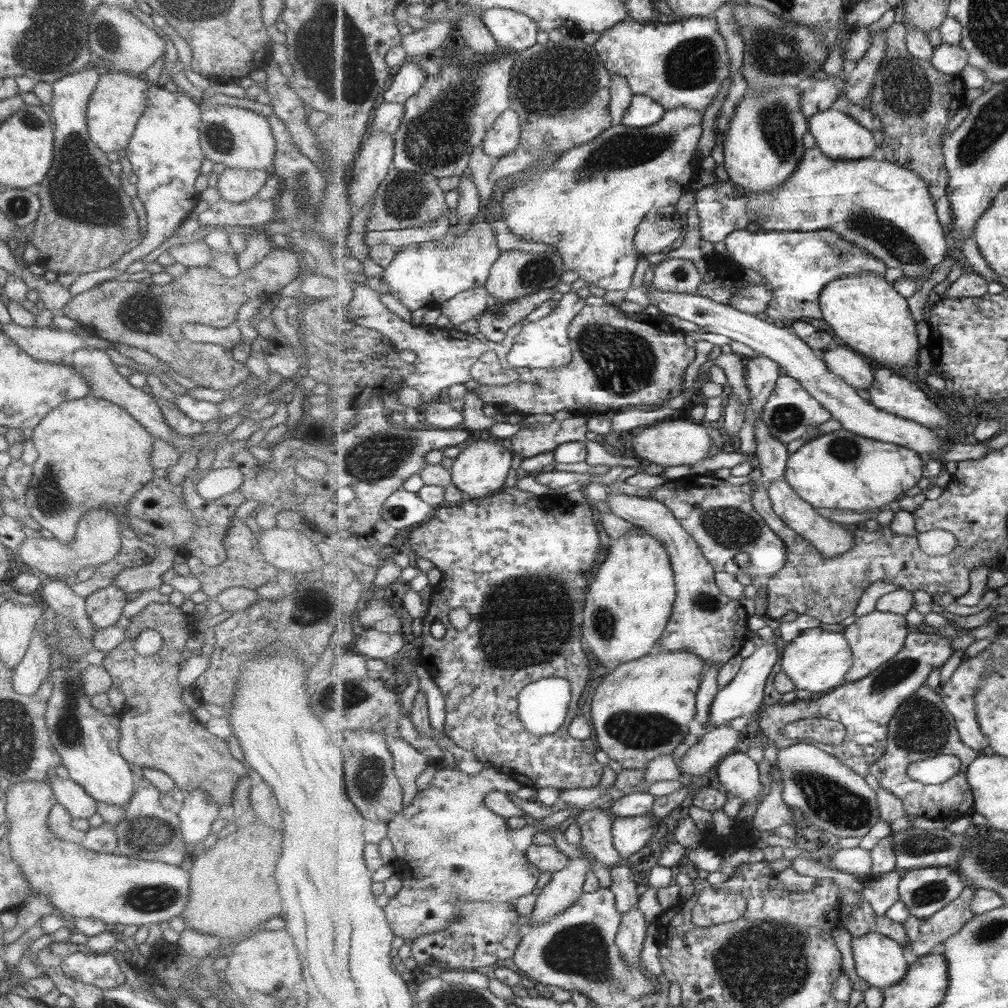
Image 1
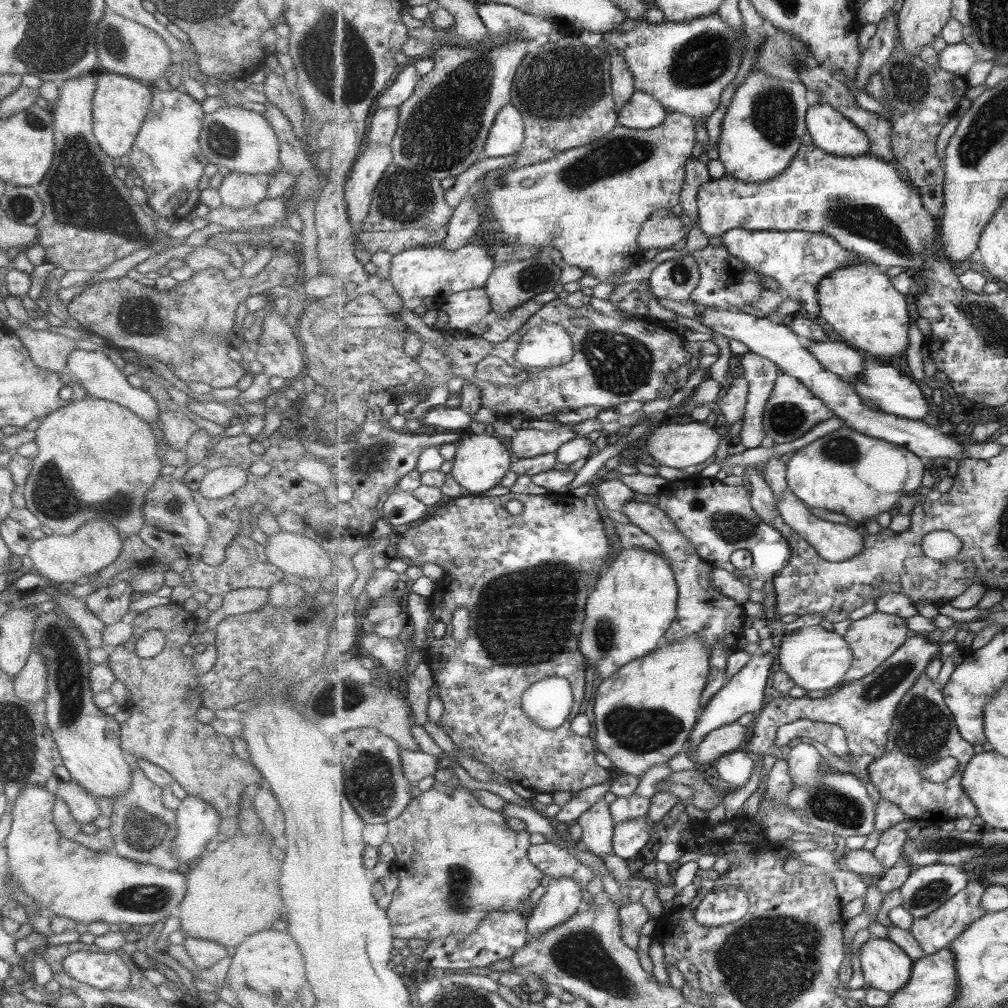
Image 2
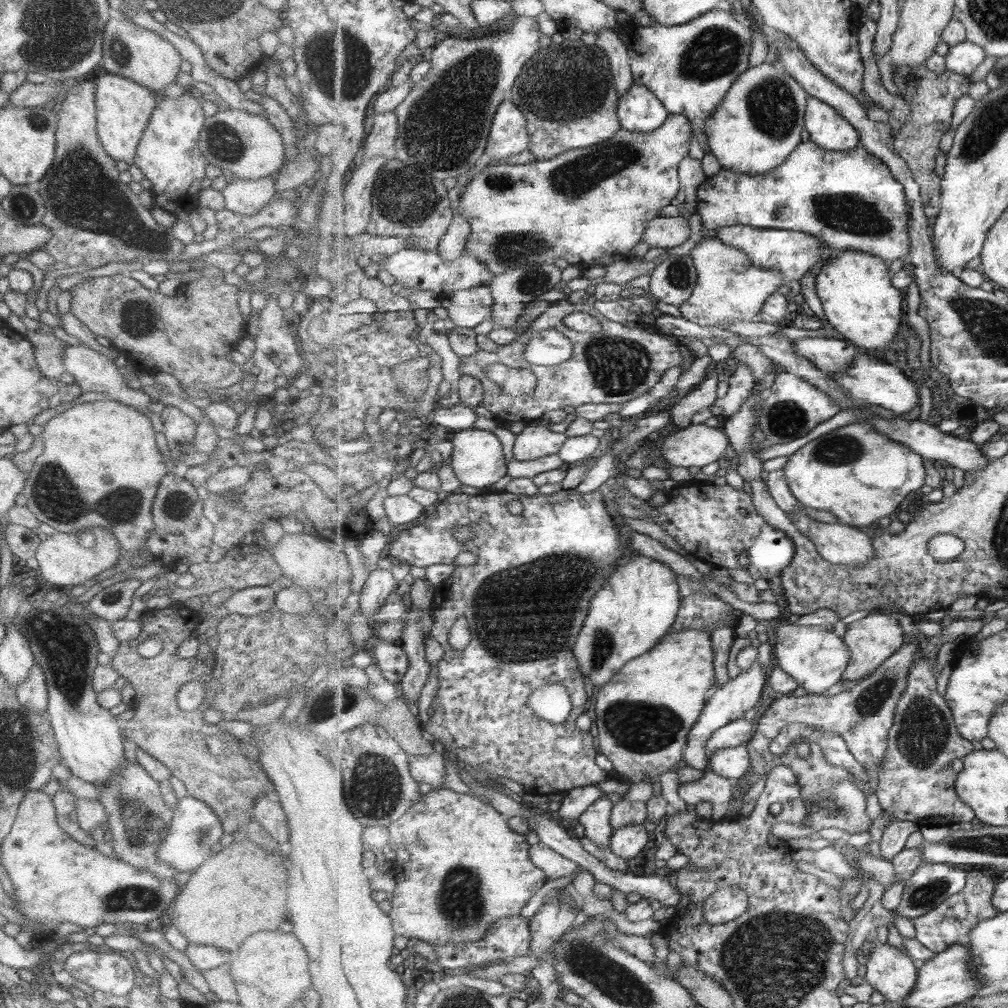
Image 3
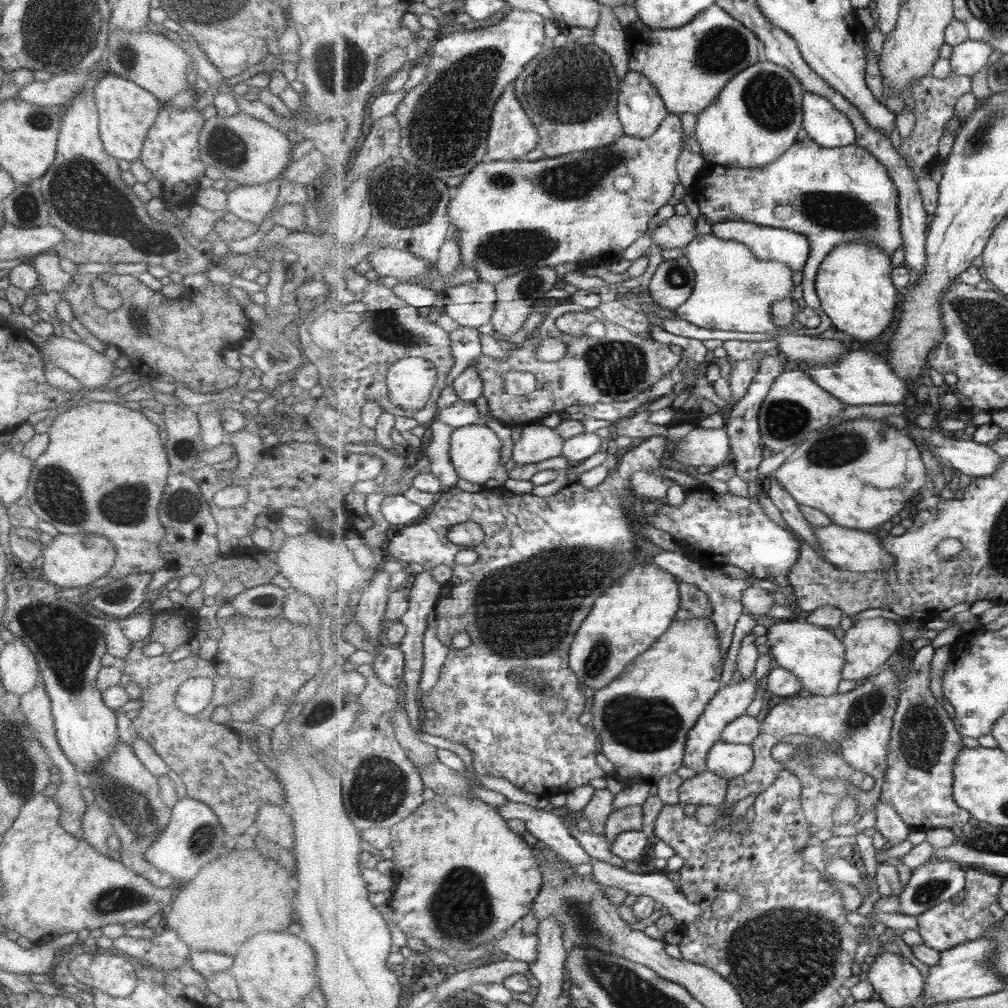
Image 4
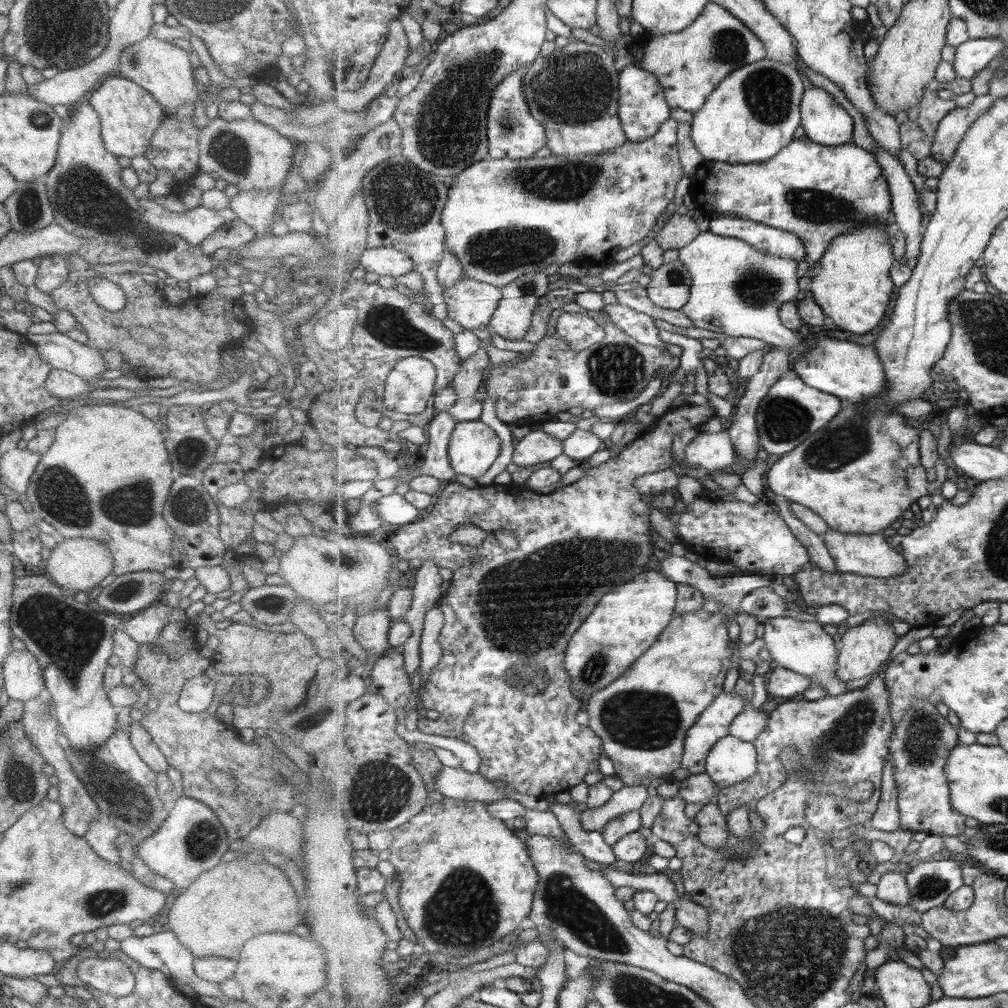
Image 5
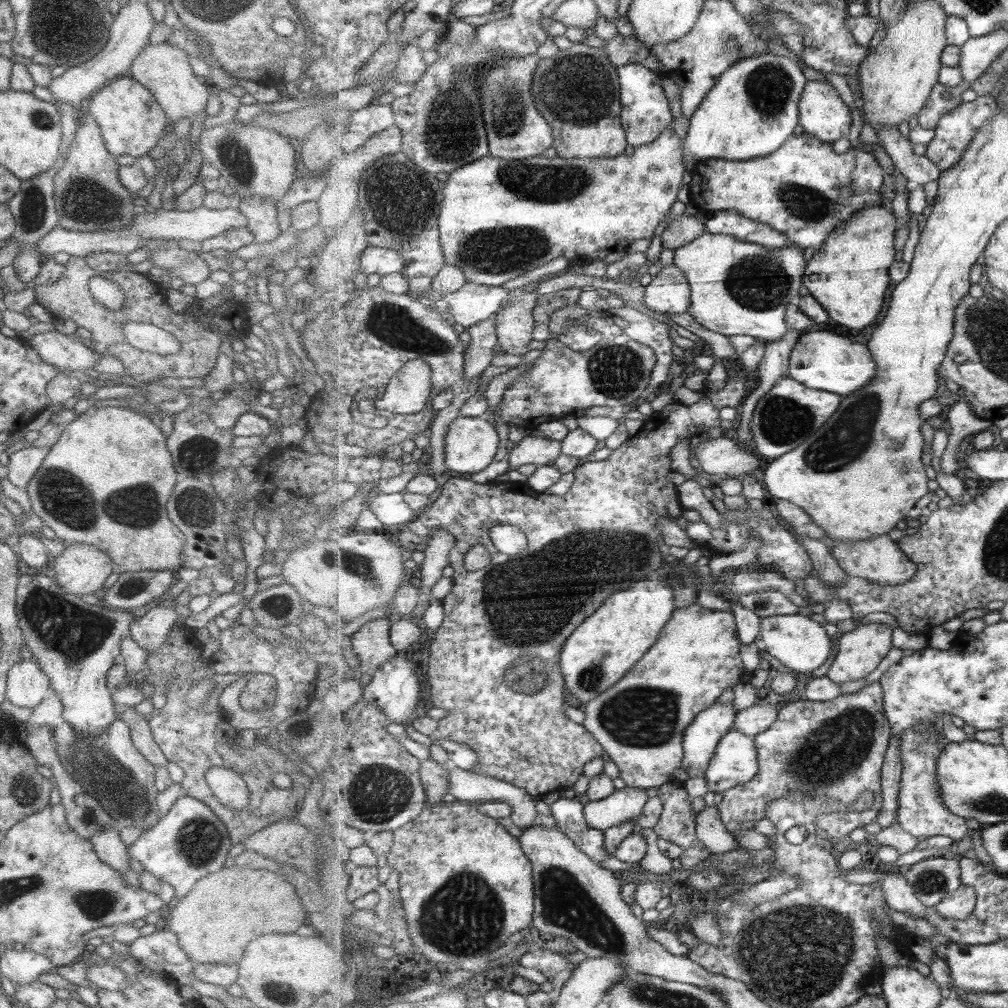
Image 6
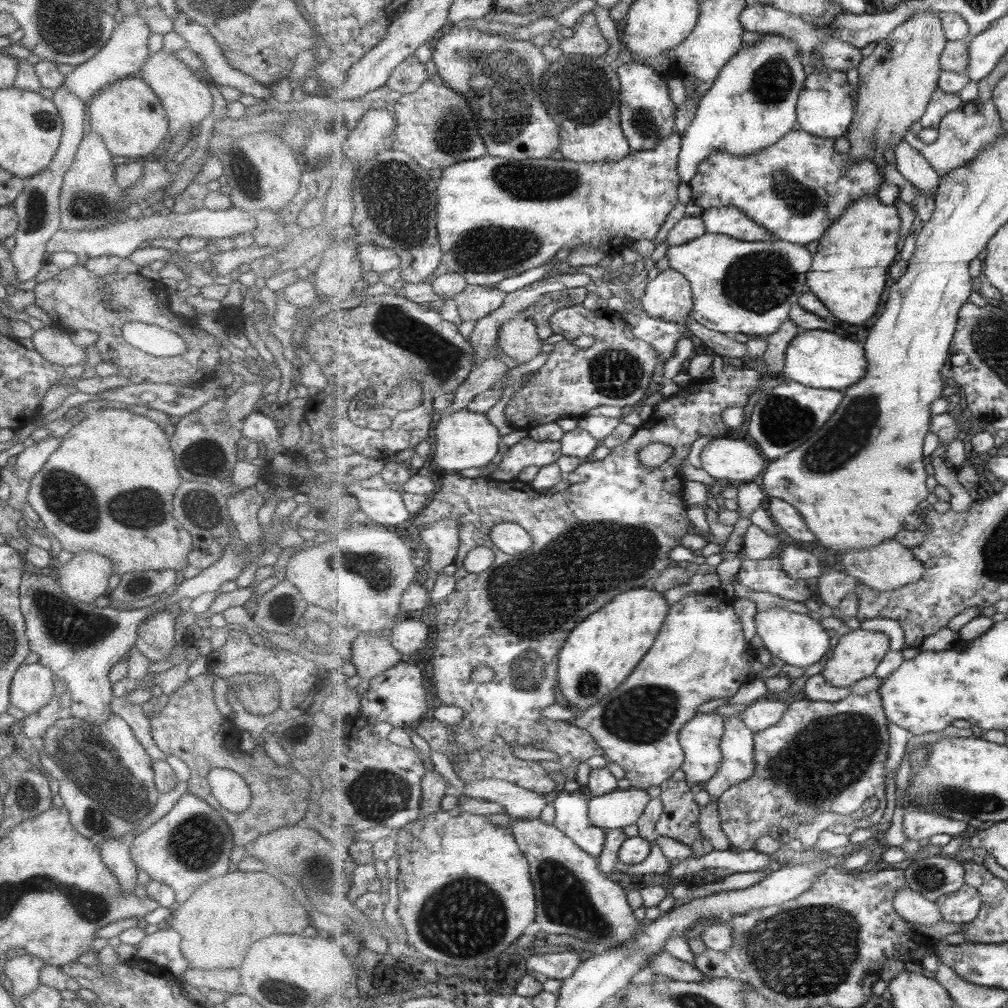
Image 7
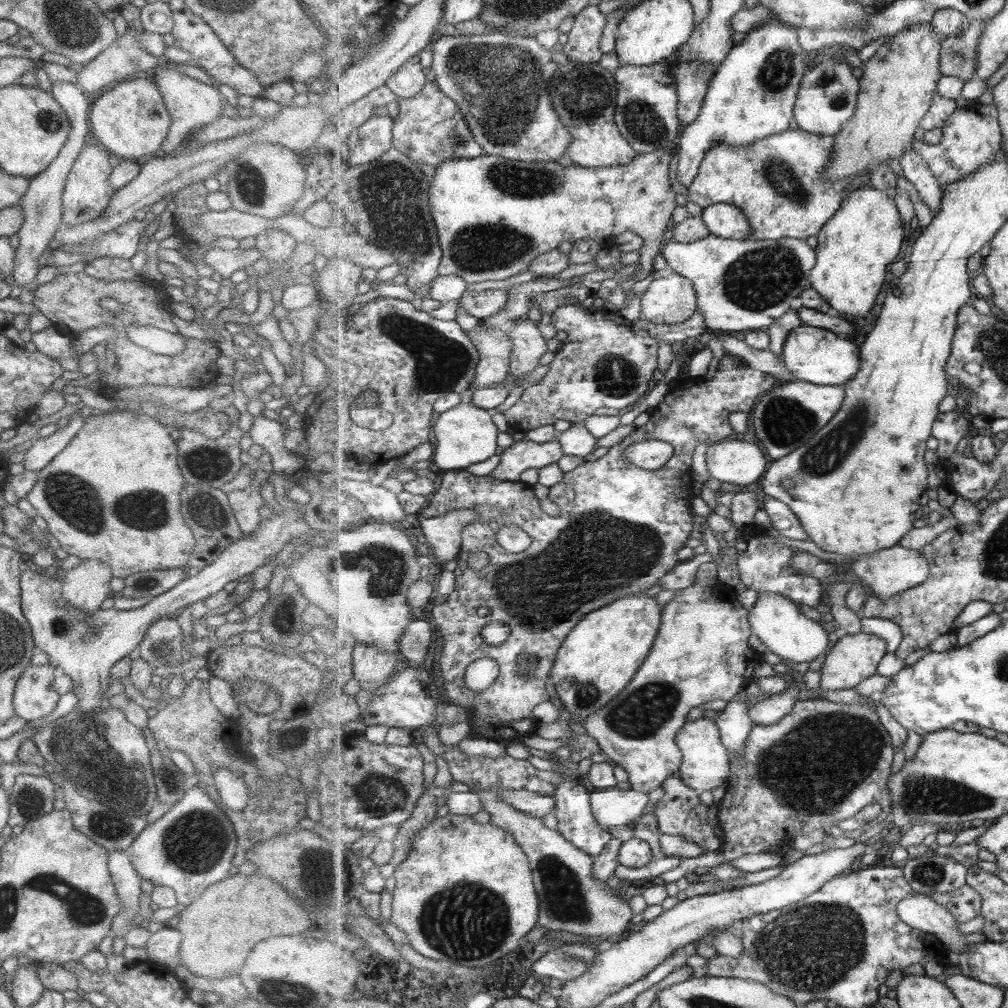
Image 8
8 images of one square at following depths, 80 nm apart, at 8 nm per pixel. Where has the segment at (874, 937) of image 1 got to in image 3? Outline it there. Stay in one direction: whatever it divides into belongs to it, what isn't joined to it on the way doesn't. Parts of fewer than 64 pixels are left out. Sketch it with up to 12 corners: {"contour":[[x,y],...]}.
{"contour":[[876,942],[866,981],[903,1004],[914,992],[918,963],[889,944]]}

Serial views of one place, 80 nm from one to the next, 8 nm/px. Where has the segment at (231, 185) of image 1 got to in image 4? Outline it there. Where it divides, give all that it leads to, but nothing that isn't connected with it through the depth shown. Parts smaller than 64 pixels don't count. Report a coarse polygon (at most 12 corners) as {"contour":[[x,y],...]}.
{"contour":[[280,182],[226,189],[226,212],[261,224]]}

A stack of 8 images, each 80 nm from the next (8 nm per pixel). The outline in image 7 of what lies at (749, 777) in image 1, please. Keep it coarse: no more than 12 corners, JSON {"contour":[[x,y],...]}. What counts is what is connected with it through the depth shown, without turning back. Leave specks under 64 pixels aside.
{"contour":[[726,718],[724,762],[707,782],[717,800],[754,773],[754,732]]}

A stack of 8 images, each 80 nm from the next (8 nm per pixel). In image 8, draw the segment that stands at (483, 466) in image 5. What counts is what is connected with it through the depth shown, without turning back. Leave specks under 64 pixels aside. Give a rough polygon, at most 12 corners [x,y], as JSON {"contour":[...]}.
{"contour":[[459,403],[433,426],[433,469],[459,471],[497,454],[490,410]]}

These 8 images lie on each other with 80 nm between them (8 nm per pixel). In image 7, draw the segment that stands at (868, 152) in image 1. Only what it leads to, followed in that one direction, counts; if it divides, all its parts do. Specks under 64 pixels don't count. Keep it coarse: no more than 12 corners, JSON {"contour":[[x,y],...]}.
{"contour":[[823,66],[798,100],[803,131],[841,138],[855,112],[847,74]]}

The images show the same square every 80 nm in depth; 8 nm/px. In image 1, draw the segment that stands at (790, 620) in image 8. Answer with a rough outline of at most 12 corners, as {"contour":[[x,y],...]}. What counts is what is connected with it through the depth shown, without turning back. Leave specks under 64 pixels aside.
{"contour":[[812,628],[780,660],[814,696],[846,682],[854,652],[844,633]]}

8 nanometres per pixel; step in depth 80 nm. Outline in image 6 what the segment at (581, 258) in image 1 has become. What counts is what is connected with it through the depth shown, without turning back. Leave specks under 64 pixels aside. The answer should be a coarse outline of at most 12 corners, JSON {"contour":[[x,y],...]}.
{"contour":[[670,126],[615,158],[493,157],[445,182],[446,264],[502,287],[651,239]]}

